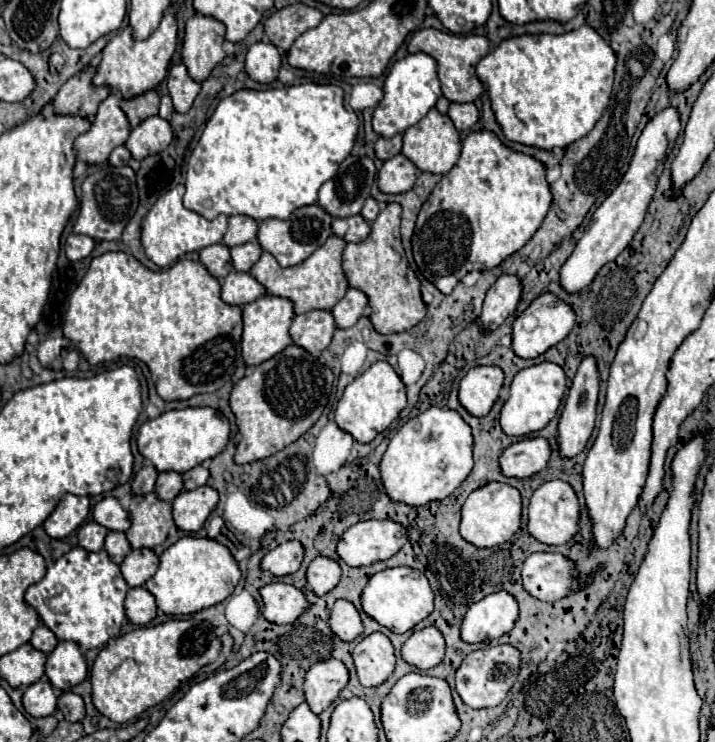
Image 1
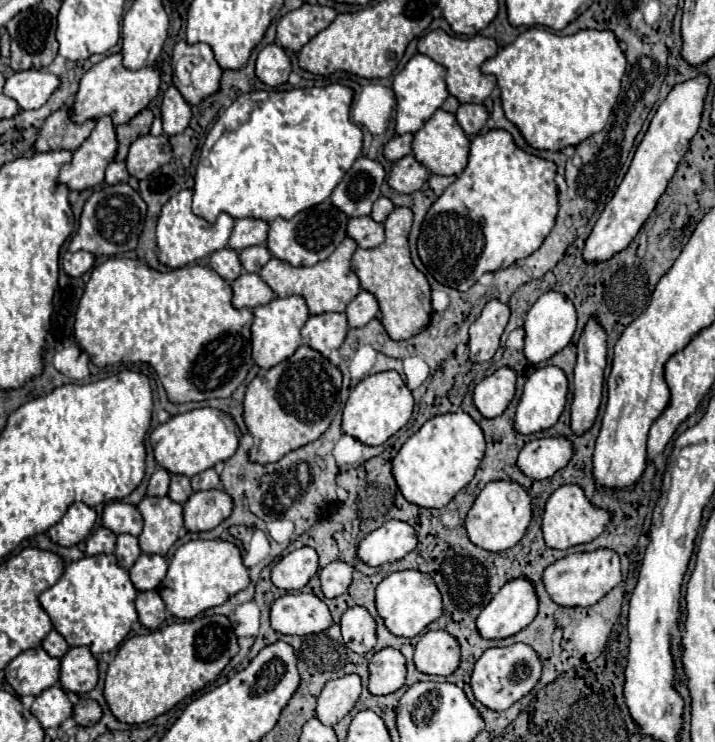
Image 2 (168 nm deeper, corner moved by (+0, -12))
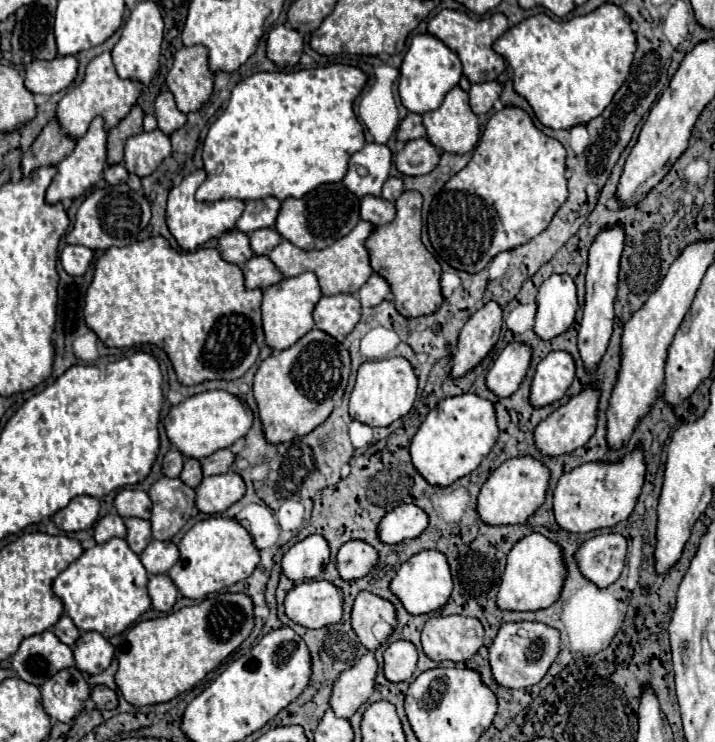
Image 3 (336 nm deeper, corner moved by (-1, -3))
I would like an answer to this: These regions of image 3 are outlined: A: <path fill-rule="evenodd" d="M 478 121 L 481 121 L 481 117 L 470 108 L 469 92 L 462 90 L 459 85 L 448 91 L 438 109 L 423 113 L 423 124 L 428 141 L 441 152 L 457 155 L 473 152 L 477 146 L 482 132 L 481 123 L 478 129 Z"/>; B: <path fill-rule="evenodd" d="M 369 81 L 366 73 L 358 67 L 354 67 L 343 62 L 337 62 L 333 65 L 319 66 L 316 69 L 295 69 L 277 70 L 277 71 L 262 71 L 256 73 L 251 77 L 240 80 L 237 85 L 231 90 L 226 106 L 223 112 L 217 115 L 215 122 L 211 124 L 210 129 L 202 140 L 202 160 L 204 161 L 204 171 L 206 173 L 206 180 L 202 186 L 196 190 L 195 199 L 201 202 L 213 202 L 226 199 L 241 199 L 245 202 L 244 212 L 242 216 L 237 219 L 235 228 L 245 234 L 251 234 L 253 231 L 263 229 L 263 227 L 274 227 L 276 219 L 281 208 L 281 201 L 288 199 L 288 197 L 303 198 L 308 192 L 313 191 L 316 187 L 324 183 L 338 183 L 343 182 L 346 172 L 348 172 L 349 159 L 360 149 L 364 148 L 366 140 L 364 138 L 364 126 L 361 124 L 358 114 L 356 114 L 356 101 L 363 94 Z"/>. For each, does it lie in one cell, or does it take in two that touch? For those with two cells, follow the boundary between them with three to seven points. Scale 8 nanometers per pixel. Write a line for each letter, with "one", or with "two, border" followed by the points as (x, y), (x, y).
A: one
B: two, border (245, 202), (248, 199), (262, 198), (268, 195), (275, 196), (280, 202)

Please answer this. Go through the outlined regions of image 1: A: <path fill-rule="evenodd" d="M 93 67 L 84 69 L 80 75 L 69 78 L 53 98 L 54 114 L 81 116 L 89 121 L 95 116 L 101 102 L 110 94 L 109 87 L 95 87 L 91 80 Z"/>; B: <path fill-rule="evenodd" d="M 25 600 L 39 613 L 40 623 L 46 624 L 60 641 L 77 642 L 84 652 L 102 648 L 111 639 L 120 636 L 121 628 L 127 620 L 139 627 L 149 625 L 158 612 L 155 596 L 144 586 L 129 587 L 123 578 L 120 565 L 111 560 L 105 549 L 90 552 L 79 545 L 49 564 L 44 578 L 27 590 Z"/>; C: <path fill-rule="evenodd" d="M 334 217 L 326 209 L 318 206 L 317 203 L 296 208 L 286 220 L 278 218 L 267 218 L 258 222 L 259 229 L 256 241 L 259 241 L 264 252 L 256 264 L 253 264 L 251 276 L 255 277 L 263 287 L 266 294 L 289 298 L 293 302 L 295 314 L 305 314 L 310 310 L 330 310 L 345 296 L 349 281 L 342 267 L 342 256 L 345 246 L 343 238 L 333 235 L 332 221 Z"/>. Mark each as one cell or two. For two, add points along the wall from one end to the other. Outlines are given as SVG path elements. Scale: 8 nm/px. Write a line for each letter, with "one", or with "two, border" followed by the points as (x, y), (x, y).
A: one
B: two, border (130, 587), (126, 591), (123, 601), (125, 617), (127, 619)
C: two, border (332, 235), (307, 257), (294, 265), (281, 265), (267, 251), (264, 251)

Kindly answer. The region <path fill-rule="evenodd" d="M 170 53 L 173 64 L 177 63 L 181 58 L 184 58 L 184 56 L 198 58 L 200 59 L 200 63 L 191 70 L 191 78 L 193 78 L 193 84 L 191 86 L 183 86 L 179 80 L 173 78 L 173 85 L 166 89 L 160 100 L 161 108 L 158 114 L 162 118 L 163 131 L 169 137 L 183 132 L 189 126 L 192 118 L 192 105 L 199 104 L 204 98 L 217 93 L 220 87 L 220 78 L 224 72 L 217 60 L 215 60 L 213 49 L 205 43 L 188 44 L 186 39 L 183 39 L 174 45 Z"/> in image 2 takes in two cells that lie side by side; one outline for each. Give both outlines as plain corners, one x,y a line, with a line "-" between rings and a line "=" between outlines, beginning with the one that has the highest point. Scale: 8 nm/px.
183,39
174,45
170,53
173,64
184,58
184,56
200,59
200,63
191,70
191,78
193,78
191,86
183,86
175,78
173,78
172,82
179,89
183,98
189,102
189,105
199,104
204,98
217,93
224,70
215,60
211,47
205,43
188,44
186,39
=
169,86
160,100
158,114
162,118
163,131
171,137
179,134
189,126
192,118
192,105
183,98
179,89

